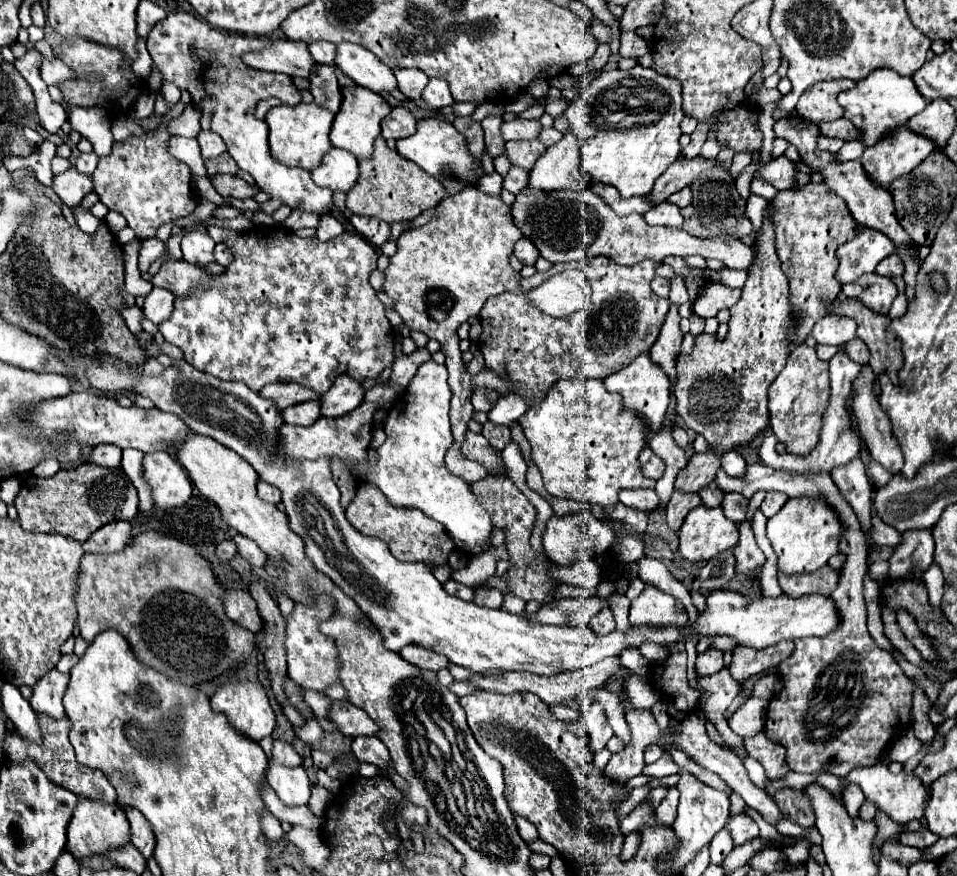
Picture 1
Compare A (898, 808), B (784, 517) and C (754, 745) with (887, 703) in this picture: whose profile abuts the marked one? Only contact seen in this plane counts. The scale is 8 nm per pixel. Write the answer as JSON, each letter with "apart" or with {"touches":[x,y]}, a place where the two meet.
{"A":{"touches":[873,764]},"B":{"touches":[832,508]},"C":{"touches":[781,747]}}

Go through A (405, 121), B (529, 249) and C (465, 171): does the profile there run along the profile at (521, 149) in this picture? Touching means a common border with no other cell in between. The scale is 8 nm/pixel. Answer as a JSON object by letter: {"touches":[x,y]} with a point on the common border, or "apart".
{"A":"apart","B":"apart","C":"apart"}

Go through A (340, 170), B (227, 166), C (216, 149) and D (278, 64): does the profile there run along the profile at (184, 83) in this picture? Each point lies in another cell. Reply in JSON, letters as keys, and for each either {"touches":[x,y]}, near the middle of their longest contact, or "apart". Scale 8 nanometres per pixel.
{"A":{"touches":[319,184]},"B":{"touches":[233,159]},"C":{"touches":[220,138]},"D":{"touches":[259,68]}}

